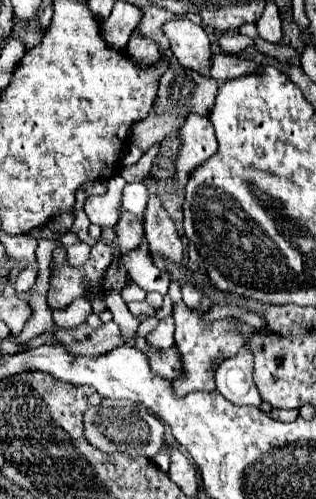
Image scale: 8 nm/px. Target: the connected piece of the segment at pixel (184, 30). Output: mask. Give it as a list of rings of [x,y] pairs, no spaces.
[[[174,19],[164,25],[164,33],[170,39],[170,47],[178,63],[186,69],[194,69],[202,75],[210,73],[210,41],[202,29],[188,19]]]

